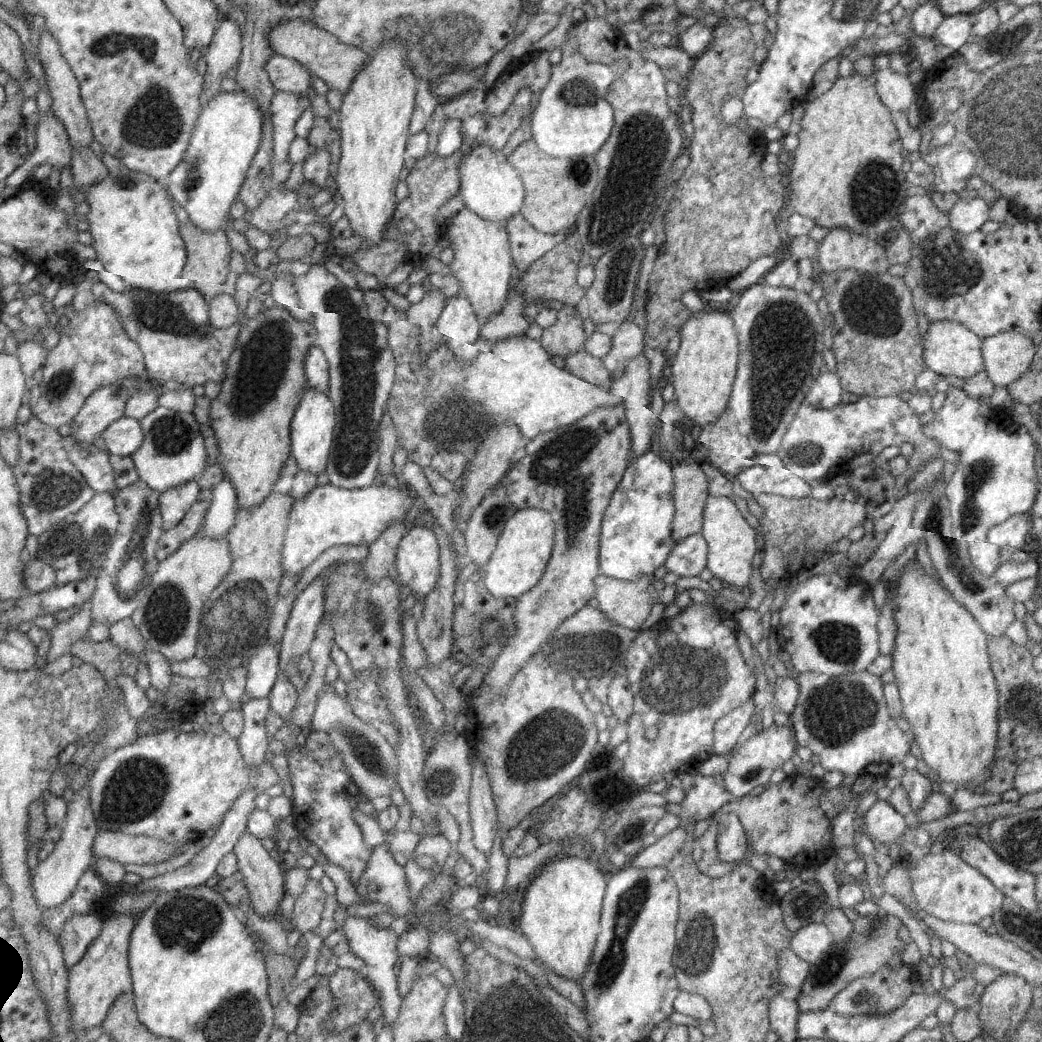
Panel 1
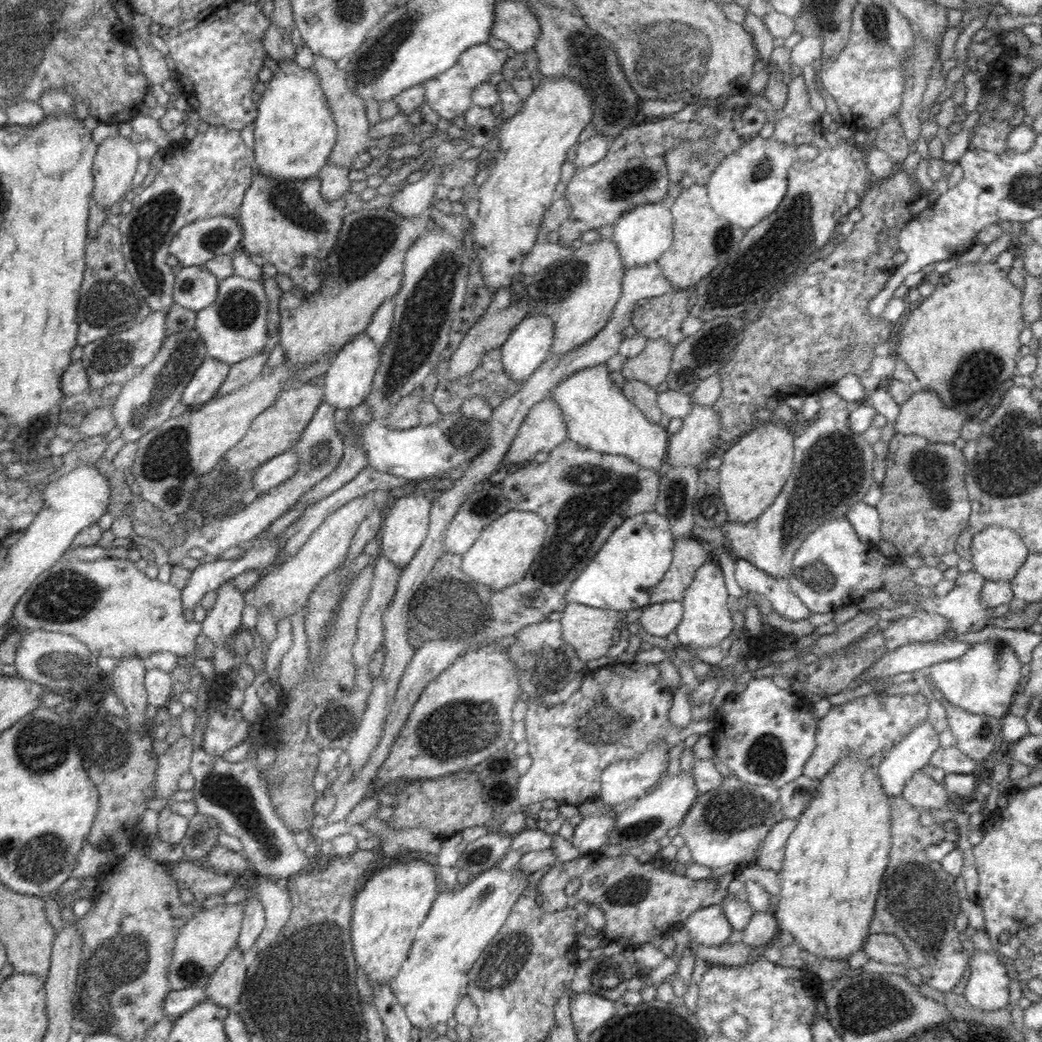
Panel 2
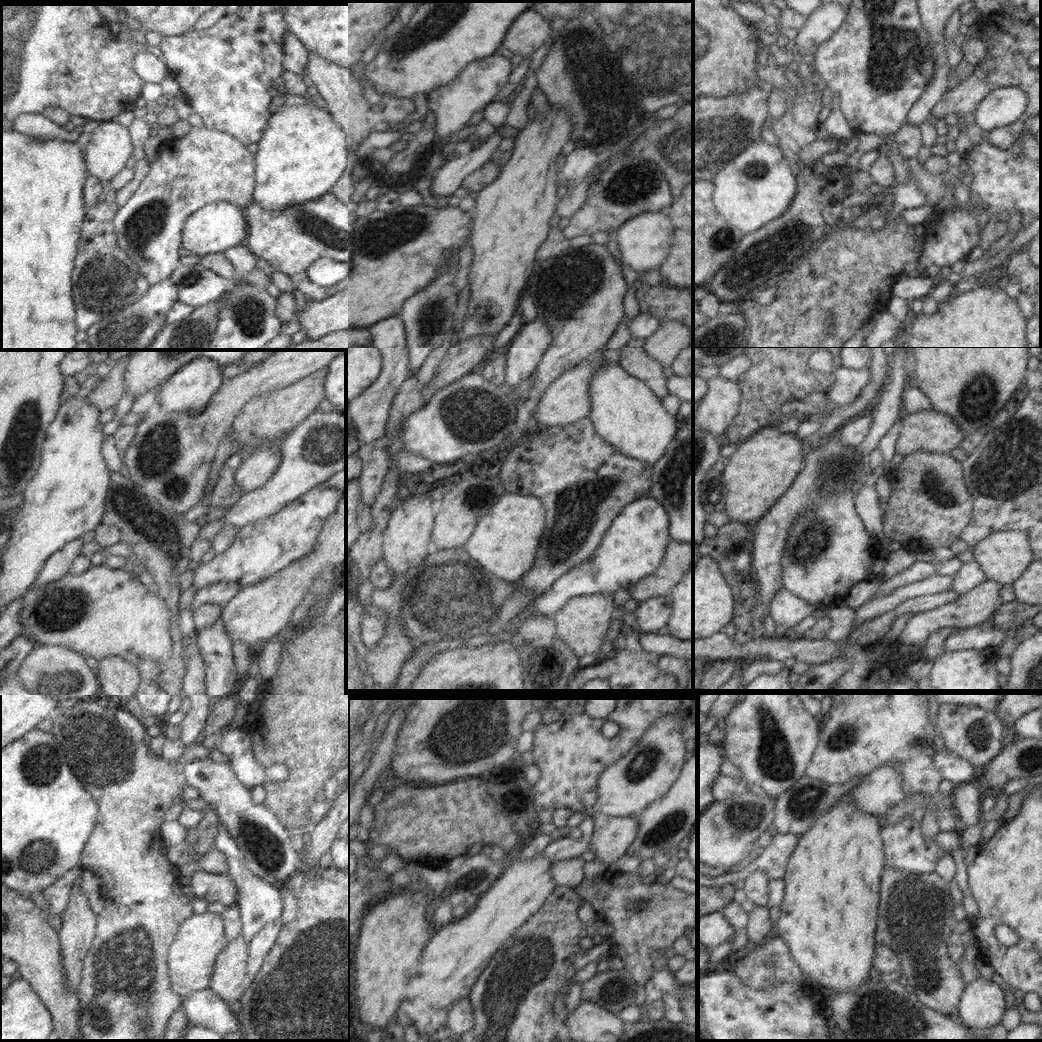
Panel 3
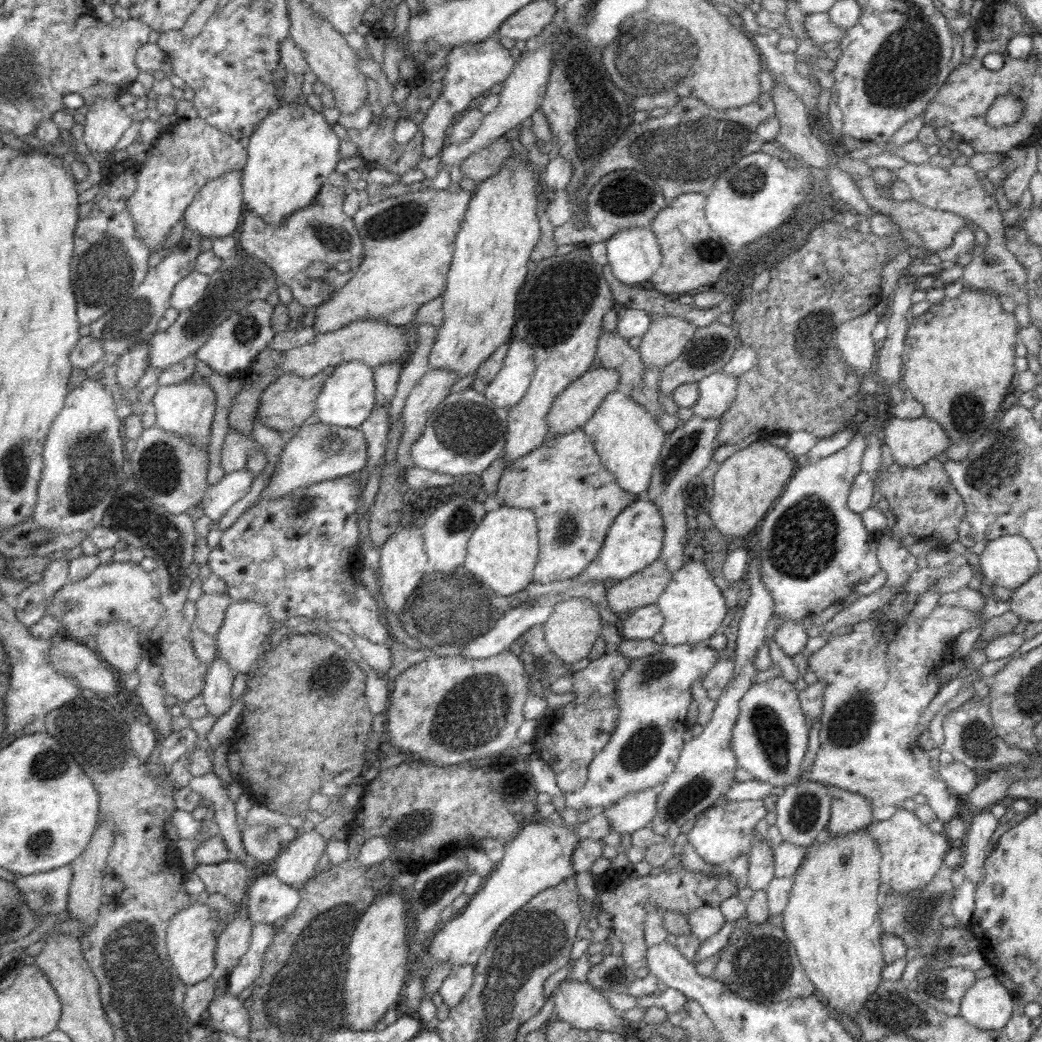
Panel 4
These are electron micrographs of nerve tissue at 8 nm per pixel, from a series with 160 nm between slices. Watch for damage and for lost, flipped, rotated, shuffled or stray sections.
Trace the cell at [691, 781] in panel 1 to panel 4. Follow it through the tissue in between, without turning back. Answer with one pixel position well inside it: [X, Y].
[634, 812]

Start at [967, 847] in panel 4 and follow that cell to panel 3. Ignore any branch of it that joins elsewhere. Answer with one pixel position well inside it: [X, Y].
[966, 799]

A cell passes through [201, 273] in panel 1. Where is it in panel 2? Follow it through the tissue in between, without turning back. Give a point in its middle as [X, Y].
[348, 113]

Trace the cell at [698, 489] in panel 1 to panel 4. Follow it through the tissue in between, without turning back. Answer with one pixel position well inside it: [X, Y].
[643, 589]

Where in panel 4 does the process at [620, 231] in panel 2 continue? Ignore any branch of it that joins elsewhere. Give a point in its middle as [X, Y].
[633, 254]

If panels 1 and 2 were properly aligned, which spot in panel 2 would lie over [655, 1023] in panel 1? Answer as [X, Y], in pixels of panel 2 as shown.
[434, 1029]

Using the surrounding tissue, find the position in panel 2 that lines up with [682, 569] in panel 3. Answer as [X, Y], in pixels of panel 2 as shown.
[686, 576]

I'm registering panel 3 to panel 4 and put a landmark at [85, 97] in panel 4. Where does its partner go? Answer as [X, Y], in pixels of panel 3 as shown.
[88, 100]

